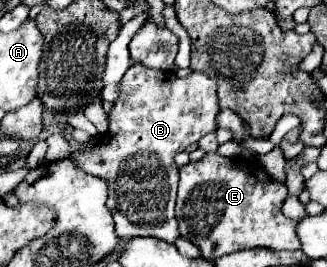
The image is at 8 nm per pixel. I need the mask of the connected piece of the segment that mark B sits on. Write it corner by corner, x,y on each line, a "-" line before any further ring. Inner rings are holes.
133,64
125,72
119,82
119,96
109,112
109,130
91,150
73,156
83,172
107,180
107,208
115,220
119,238
153,236
175,244
179,238
173,216
179,182
175,156
217,130
217,112
215,80
203,72
177,78
175,72
159,72
143,64

